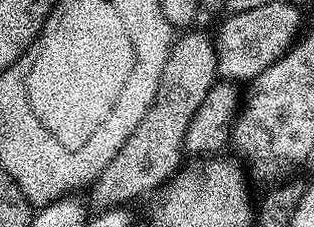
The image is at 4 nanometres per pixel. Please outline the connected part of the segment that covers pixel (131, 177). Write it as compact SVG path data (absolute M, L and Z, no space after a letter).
M194 32L183 33L186 34L183 38L182 35L175 37L174 47L168 52L168 64L164 64L164 76L160 76L160 88L156 88L154 103L148 112L144 112L144 120L140 120L136 132L124 140L124 148L112 156L112 164L104 168L89 191L88 202L95 211L113 210L130 204L126 202L165 186L179 171L179 162L186 149L184 136L188 132L188 124L219 77L213 37L209 33L190 33Z

